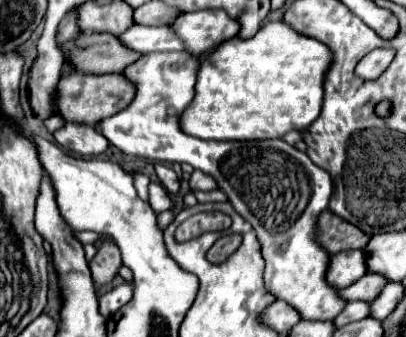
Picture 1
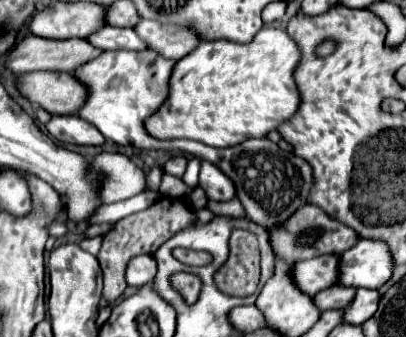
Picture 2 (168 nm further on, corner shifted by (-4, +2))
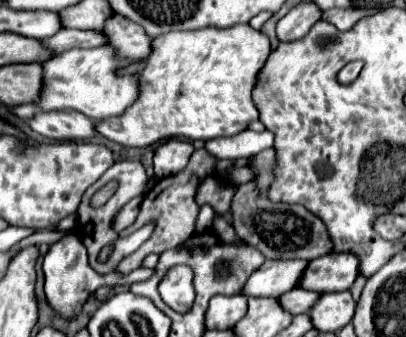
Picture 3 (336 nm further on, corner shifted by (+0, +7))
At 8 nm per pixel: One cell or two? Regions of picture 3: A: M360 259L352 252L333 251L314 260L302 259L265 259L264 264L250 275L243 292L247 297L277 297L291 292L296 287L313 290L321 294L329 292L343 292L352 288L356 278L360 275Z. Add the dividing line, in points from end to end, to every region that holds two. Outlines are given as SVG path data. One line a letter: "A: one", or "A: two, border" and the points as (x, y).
A: two, border (309, 261), (299, 282), (300, 286)

